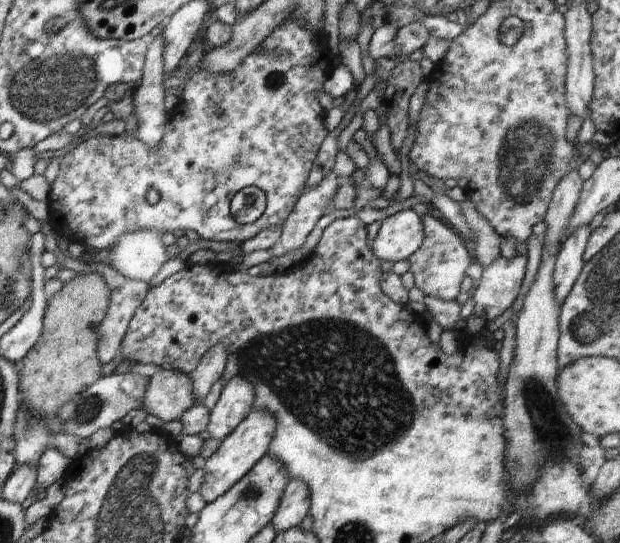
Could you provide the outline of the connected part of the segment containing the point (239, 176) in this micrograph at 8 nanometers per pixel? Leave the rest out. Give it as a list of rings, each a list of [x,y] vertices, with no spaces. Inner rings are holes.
[[[291,18],[281,26],[278,26],[263,41],[262,45],[262,55],[254,53],[247,55],[243,59],[243,62],[240,62],[240,65],[232,71],[215,74],[210,70],[197,68],[187,79],[179,102],[168,114],[168,122],[164,126],[161,144],[156,149],[149,148],[138,139],[120,134],[91,138],[78,144],[65,154],[61,159],[56,181],[52,183],[50,193],[48,193],[48,223],[51,229],[68,242],[78,242],[91,252],[100,252],[102,249],[108,250],[123,233],[140,228],[155,229],[161,231],[163,234],[176,231],[176,229],[193,229],[204,240],[244,243],[248,239],[258,235],[262,229],[266,229],[271,225],[282,226],[302,194],[306,179],[308,179],[308,174],[310,173],[310,169],[312,169],[312,163],[314,163],[318,149],[327,135],[328,131],[322,123],[326,116],[326,111],[319,105],[316,91],[322,91],[326,78],[334,71],[333,59],[340,55],[333,54],[327,48],[326,34],[309,32],[303,27],[303,24],[297,21],[297,18]],[[150,189],[156,189],[160,194],[160,200],[155,205],[150,205],[146,200],[146,194]]]

